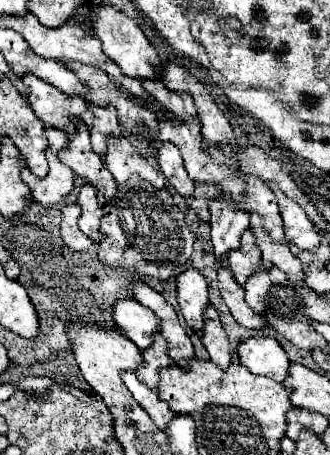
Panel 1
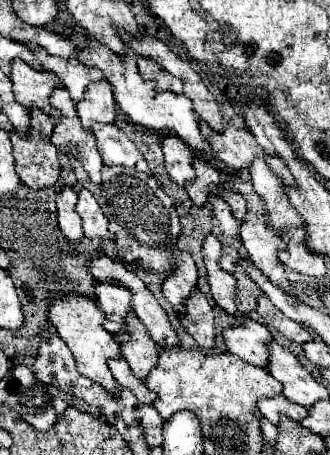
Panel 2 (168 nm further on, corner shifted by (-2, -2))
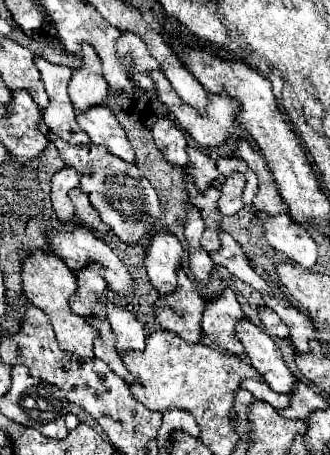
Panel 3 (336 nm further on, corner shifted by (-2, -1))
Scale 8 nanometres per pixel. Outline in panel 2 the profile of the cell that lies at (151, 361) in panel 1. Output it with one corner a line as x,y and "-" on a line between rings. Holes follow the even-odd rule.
130,316
126,320
128,320
130,336
128,336
128,340
122,342
122,356
130,364
132,372
140,380
144,380
148,376
148,372
156,366
160,352
158,352
154,340
150,338
146,326
136,316

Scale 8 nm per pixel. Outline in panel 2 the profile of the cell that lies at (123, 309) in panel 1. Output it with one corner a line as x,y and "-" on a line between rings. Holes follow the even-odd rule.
98,282
96,300
98,300
98,308
106,314
106,324
104,324
106,330
112,334
116,332
128,334
126,316
134,312
130,290
126,290
124,286

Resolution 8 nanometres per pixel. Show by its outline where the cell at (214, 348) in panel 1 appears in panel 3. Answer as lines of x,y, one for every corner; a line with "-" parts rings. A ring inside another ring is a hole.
178,269
176,291
170,295
160,295
154,303
154,321
162,329
178,333
184,341
198,343
202,335
202,311
204,299
186,273

